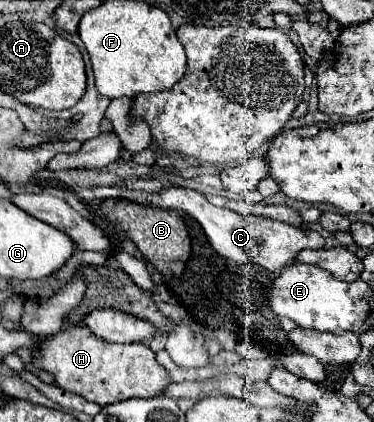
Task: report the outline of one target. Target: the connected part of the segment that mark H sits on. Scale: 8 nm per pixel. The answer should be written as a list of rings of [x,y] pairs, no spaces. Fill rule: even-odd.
[[[72,326],[66,332],[52,334],[40,344],[34,366],[44,368],[56,376],[56,386],[66,392],[80,394],[88,402],[108,406],[128,398],[156,398],[172,382],[168,370],[156,362],[156,354],[140,342],[112,344],[96,338],[84,326]]]

